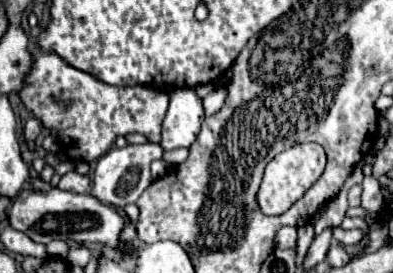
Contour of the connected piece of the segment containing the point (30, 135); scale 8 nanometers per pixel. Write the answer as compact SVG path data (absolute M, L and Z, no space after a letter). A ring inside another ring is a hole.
M31 117L31 119L27 119L27 123L25 123L25 129L23 129L23 133L25 133L25 139L27 141L35 141L37 139L37 135L39 135L39 131L41 131L41 121L39 119L35 119L35 117Z

